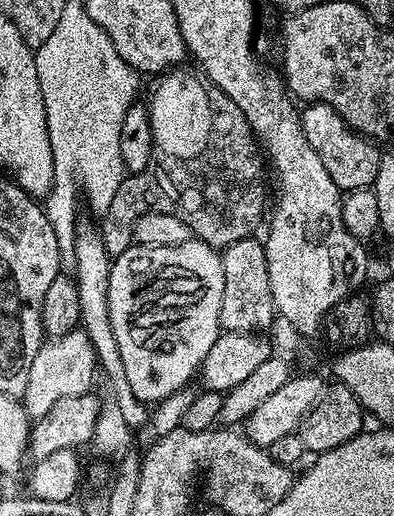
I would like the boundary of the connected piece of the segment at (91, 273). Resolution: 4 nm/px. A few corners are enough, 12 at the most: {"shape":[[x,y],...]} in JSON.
{"shape":[[78,220],[71,255],[80,324],[132,431],[148,406],[127,380],[111,329],[112,260],[100,228]]}

